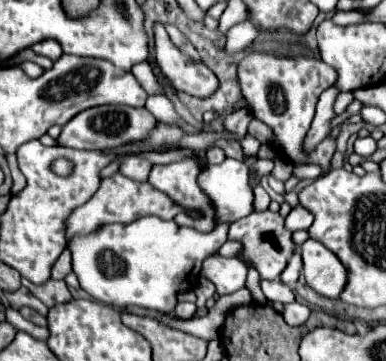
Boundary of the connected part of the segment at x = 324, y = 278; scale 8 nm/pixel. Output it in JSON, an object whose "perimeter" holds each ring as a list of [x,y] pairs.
{"perimeter":[[[308,238],[302,244],[302,258],[308,286],[326,298],[338,298],[342,286],[346,286],[346,268],[338,256],[322,242]]]}

